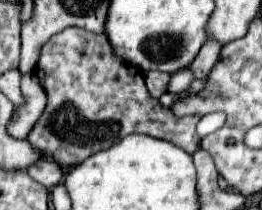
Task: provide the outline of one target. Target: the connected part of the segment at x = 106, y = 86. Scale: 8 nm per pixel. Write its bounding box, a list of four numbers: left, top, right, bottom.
[26,26,202,170]

